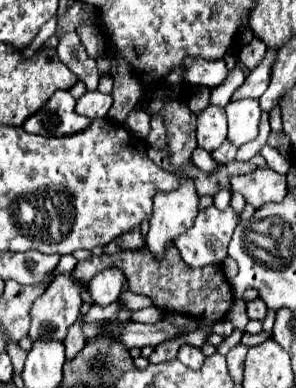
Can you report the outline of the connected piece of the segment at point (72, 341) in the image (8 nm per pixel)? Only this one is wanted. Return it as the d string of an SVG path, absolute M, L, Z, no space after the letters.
M80 319L68 329L68 335L64 339L64 347L66 347L66 359L72 359L72 355L76 355L82 347L84 347L86 339L84 339L84 333L82 333L82 325L80 325Z

